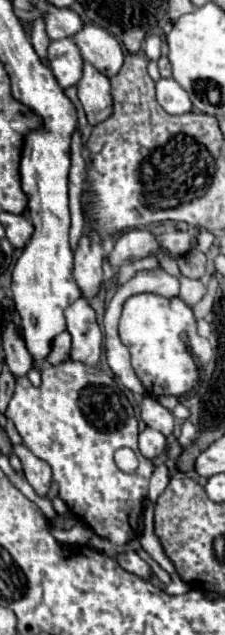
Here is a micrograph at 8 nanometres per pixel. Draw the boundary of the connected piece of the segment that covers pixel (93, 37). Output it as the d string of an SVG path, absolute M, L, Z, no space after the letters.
M85 23L81 31L73 35L75 45L81 49L85 61L91 61L103 75L113 77L123 65L123 51L117 39L105 29Z

